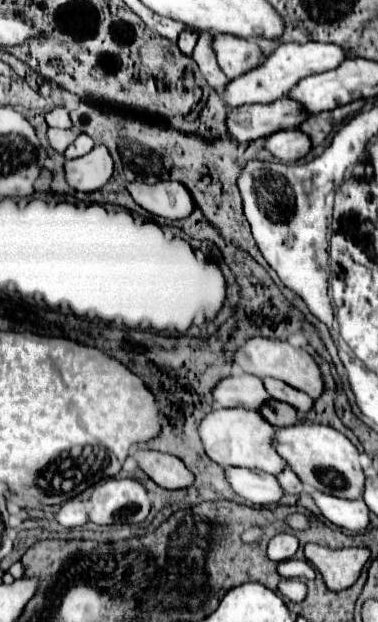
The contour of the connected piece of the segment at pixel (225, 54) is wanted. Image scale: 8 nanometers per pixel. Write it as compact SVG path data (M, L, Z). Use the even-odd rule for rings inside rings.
M215 32L211 48L215 52L219 68L225 72L227 78L237 78L237 74L245 74L245 70L261 64L261 50L257 42L241 36Z

